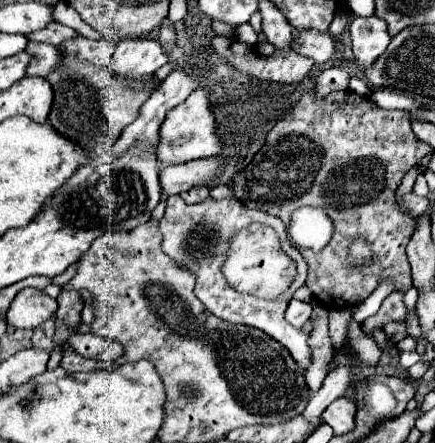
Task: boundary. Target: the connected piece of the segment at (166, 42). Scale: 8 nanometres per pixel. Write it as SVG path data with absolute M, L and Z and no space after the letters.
M169 21L161 23L161 27L159 27L159 41L163 43L165 49L173 47L173 43L175 43L175 31L173 31L173 25Z

